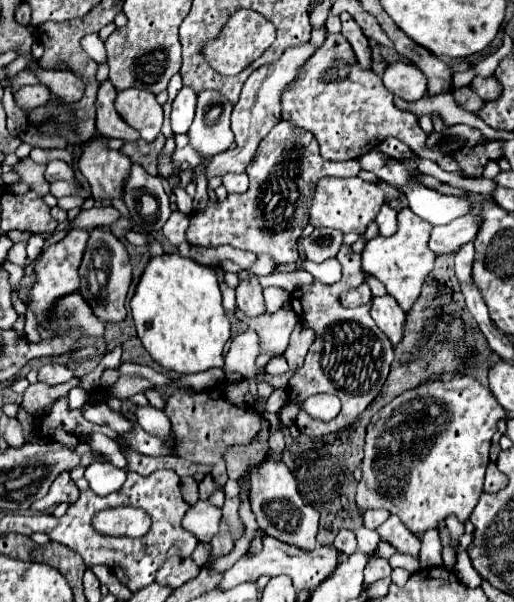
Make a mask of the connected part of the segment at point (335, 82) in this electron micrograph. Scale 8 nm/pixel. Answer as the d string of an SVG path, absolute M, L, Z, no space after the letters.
M341 33L327 35L315 57L301 67L297 79L283 93L283 119L297 129L313 133L319 141L321 155L329 161L359 159L373 151L385 137L397 137L420 158L431 159L441 166L450 163L451 173L466 177L451 154L427 149L427 133L421 131L417 117L397 109L393 105L393 95L385 89L381 77L357 63L349 41Z

